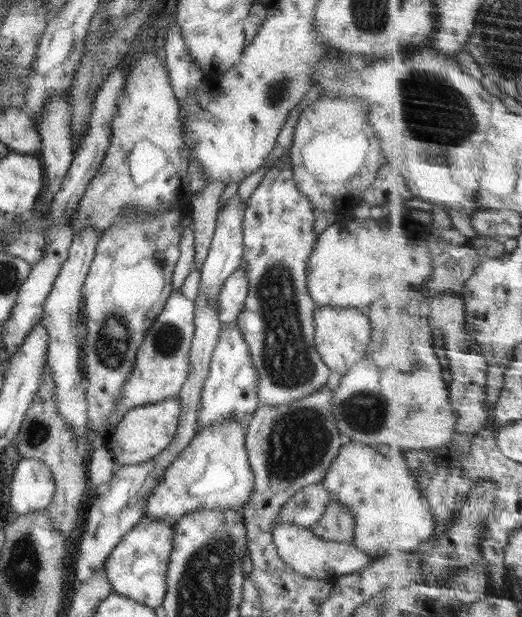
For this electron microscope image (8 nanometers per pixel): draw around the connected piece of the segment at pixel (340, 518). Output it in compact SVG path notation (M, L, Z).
M332 500L320 520L309 526L309 529L324 540L332 542L352 541L354 523L351 512L337 500Z

